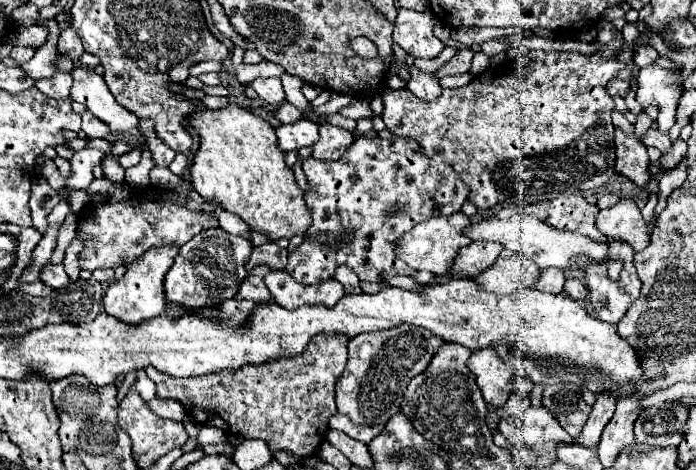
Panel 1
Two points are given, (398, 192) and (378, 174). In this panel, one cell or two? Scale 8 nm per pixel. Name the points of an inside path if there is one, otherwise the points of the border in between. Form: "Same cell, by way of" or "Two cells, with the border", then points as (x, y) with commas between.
Same cell, by way of (388, 186)

